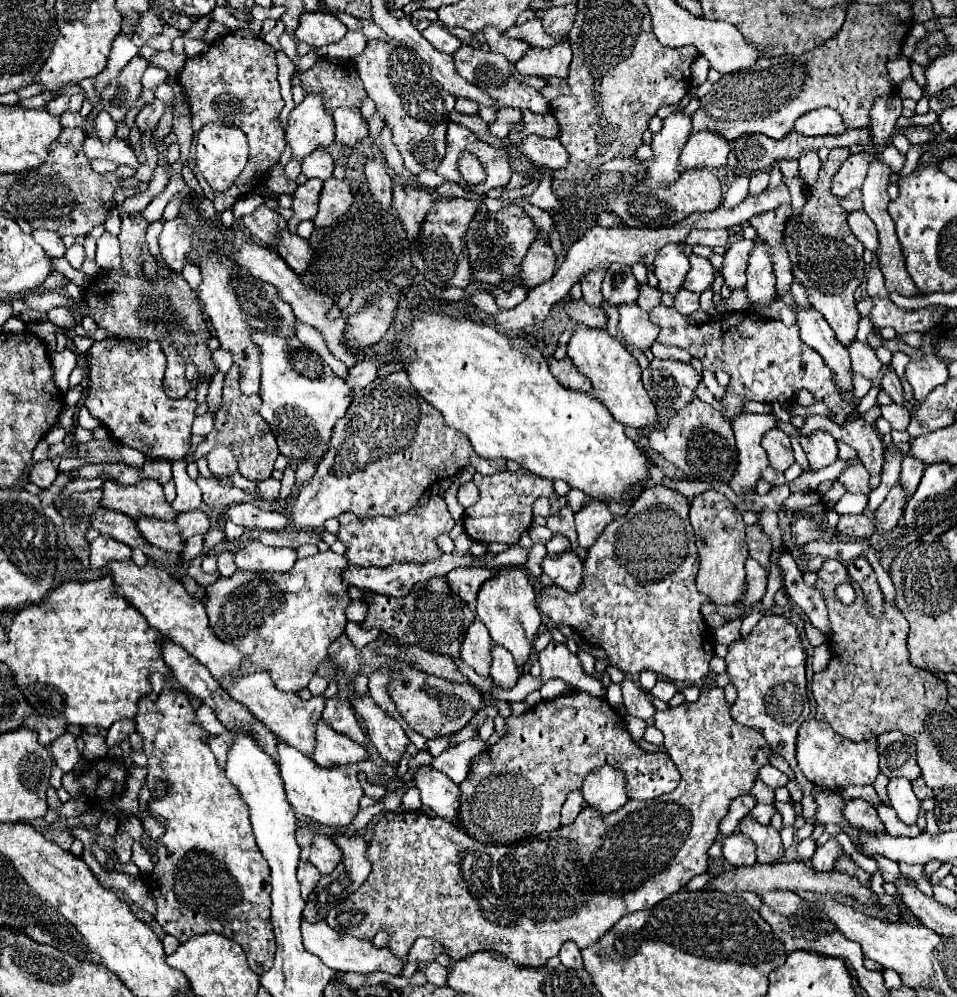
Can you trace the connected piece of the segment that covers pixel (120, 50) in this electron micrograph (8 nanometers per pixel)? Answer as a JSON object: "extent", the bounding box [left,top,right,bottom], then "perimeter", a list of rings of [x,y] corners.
{"extent":[93,32,139,110],"perimeter":[[[129,32],[117,34],[117,38],[111,46],[107,68],[99,76],[95,76],[95,92],[97,92],[97,98],[99,98],[99,104],[93,106],[95,110],[101,110],[101,96],[103,96],[103,90],[107,88],[107,84],[111,84],[119,76],[121,68],[125,68],[125,64],[137,54],[139,54],[139,48],[131,42],[131,34]]]}

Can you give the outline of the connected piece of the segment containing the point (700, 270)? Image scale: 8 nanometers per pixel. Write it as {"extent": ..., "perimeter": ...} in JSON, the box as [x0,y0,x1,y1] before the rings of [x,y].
{"extent":[683,254,715,294],"perimeter":[[[695,254],[689,256],[689,262],[691,262],[691,270],[689,270],[687,276],[685,276],[683,288],[701,294],[703,290],[707,290],[707,288],[713,284],[715,268],[711,266],[709,260],[705,260],[705,258],[701,258],[701,256],[695,256]]]}

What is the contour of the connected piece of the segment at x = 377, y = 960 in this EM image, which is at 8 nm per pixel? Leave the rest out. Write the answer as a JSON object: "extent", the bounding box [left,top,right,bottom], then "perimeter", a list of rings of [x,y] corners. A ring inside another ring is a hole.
{"extent":[301,920,403,976],"perimeter":[[[301,920],[301,934],[303,934],[305,950],[315,954],[331,970],[337,970],[337,972],[361,972],[361,974],[387,972],[387,974],[393,974],[393,976],[397,976],[403,970],[403,962],[399,958],[395,958],[389,948],[375,948],[367,940],[337,934],[333,928],[327,926],[325,920],[315,922],[315,924],[311,924],[307,920]]]}

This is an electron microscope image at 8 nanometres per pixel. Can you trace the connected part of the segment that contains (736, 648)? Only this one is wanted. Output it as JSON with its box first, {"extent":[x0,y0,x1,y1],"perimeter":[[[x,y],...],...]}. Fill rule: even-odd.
{"extent":[725,616,809,768],"perimeter":[[[763,616],[751,634],[729,646],[725,656],[731,684],[737,688],[737,700],[731,706],[735,722],[755,728],[769,746],[795,768],[795,738],[801,722],[809,716],[805,690],[805,660],[797,628],[785,616]]]}

